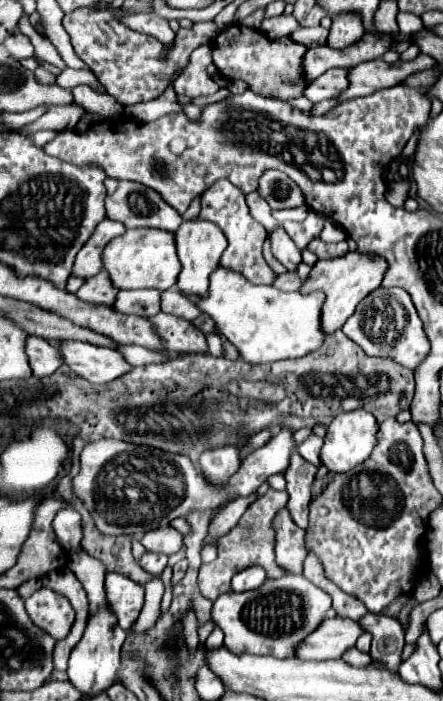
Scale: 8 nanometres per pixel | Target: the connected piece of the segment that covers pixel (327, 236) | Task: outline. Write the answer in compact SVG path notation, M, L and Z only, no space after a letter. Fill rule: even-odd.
M326 220L320 238L322 238L324 242L340 242L340 240L346 240L346 232L344 232L342 228L338 228L332 220Z

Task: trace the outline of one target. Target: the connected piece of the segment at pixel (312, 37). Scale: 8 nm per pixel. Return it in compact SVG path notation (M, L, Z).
M317 26L297 29L288 37L298 43L304 44L308 48L311 48L325 45L328 34L328 29L325 29L322 26Z

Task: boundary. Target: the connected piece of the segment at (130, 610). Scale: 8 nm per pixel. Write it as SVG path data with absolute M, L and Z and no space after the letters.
M108 572L106 574L106 604L114 612L120 628L130 630L144 606L144 588L130 578Z

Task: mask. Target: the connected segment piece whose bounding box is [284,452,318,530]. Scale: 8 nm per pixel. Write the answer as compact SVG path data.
M298 452L292 454L292 460L290 460L290 466L284 474L288 486L286 486L286 492L288 492L288 512L294 520L296 526L304 528L306 530L306 524L308 524L308 504L310 504L310 486L314 482L314 476L316 476L318 468L314 468L314 464L306 462L302 456L298 456Z

